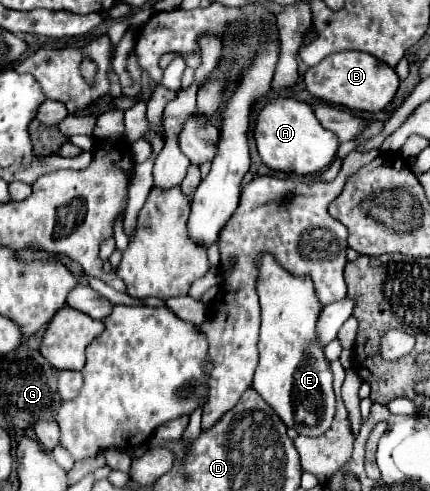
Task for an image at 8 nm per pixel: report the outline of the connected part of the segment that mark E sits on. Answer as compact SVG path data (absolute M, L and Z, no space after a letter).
M271 255L259 259L259 283L257 283L259 303L261 303L261 333L259 333L259 367L255 371L253 387L255 391L273 407L287 427L295 427L299 435L317 437L325 433L335 415L333 397L333 375L323 349L315 343L315 321L319 317L319 303L311 279L295 277L287 273Z

